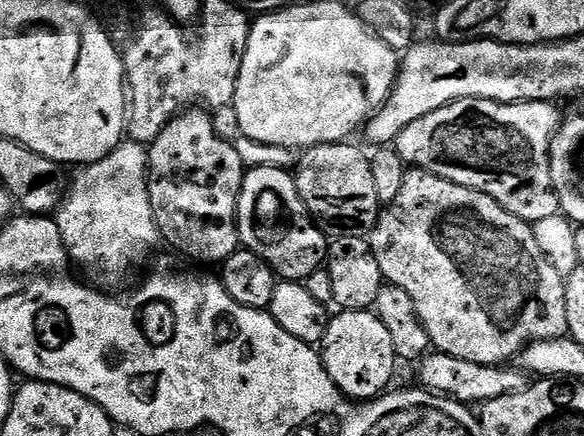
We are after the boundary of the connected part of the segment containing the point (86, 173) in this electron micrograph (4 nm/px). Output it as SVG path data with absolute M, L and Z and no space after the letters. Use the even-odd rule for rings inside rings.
M122 142L106 158L83 165L77 172L54 216L69 261L81 264L101 280L101 285L120 284L143 258L144 251L160 240L148 193L148 148Z

